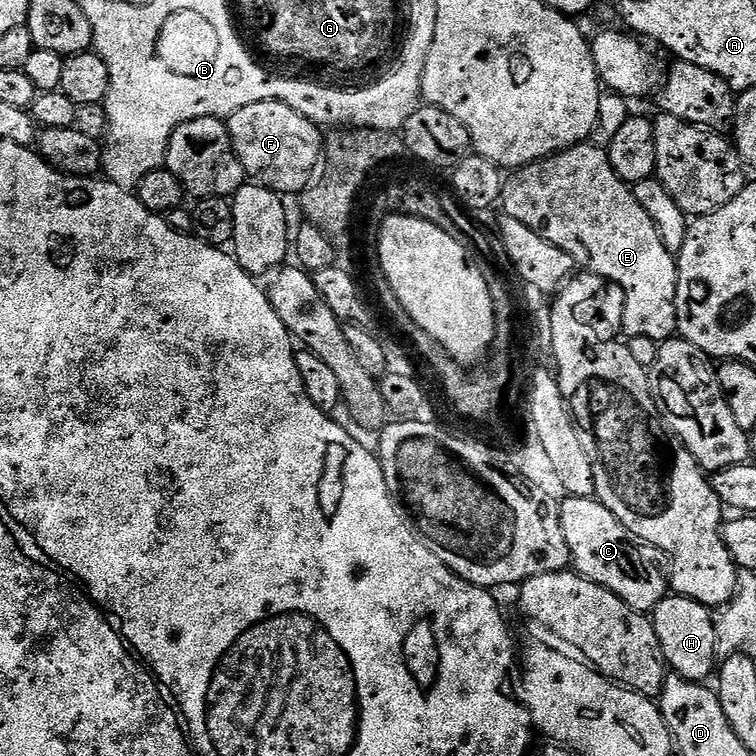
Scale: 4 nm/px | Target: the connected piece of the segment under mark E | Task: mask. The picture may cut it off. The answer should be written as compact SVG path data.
M585 142L578 145L577 148L567 148L564 152L557 152L556 155L550 156L546 160L535 160L533 164L528 164L525 168L515 169L504 181L502 212L503 215L510 218L518 218L518 222L526 222L526 226L530 226L530 230L545 236L554 246L558 246L558 250L566 250L566 254L570 254L570 258L574 258L577 265L583 266L587 271L598 274L612 284L618 285L624 291L624 332L629 337L654 338L657 342L663 342L671 340L677 335L676 256L670 250L666 250L666 246L662 246L662 238L658 234L654 222L650 222L650 214L646 214L646 210L642 210L642 206L634 198L631 187L620 180L618 174L614 174L605 149L596 148L593 143Z

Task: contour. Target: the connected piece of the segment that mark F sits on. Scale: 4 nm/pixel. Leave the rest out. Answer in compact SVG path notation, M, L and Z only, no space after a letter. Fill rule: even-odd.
M277 100L254 102L254 106L242 106L242 110L227 117L226 123L236 157L242 162L245 177L251 183L260 184L263 188L269 188L270 191L281 194L287 194L287 192L299 194L309 187L310 181L313 179L312 171L315 170L316 164L318 168L322 160L324 140L321 129L306 118L302 118L302 114L298 114L298 110Z

